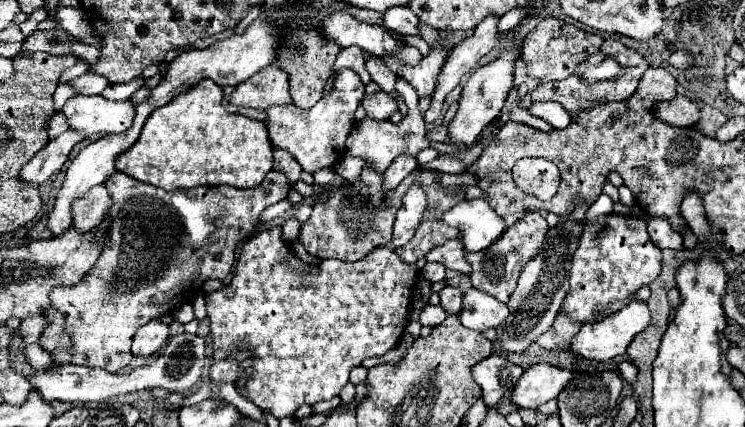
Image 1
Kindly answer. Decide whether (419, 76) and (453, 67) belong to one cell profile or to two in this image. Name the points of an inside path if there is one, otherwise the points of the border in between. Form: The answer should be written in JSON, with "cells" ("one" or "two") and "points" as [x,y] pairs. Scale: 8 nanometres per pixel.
{"cells":"two","points":[[431,98],[437,83],[439,70],[442,69],[443,62],[446,61],[447,54],[449,53],[449,48]]}

